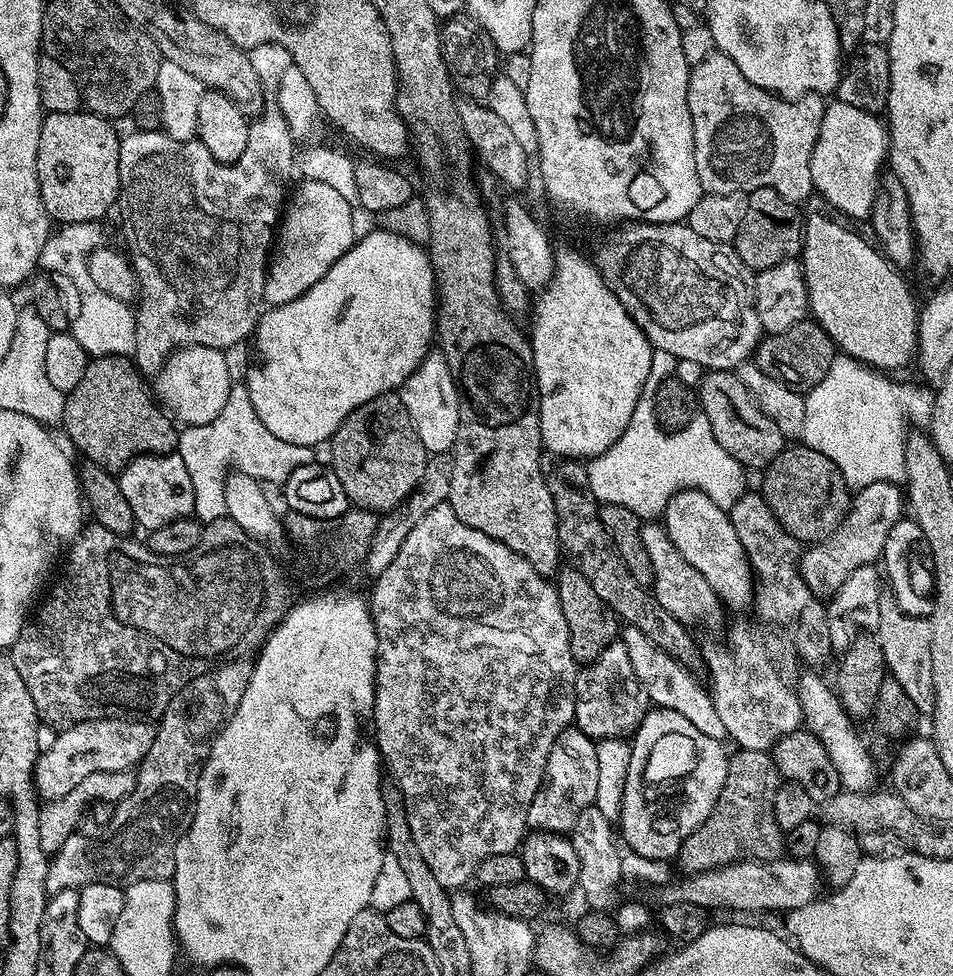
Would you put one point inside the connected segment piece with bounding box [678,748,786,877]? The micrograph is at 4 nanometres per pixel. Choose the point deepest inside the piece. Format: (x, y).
(742, 826)

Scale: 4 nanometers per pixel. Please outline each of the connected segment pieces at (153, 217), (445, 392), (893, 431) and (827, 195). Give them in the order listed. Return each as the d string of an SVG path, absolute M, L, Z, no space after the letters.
M268 106L263 109L249 123L248 141L242 158L238 158L232 164L223 164L206 150L206 146L199 142L185 142L170 138L163 130L159 132L141 132L132 130L120 141L120 153L118 154L118 174L120 175L120 198L118 201L118 213L120 220L124 223L124 240L128 243L127 255L130 257L132 269L136 272L138 292L142 299L139 301L140 308L135 309L136 313L136 351L134 363L145 377L155 377L168 357L177 348L185 348L191 344L198 346L210 346L221 350L229 350L235 344L240 344L244 339L255 333L256 325L259 324L262 315L264 302L264 279L268 277L268 261L270 249L274 244L274 229L282 219L282 209L286 204L286 192L284 187L288 184L288 175L294 172L294 152L292 156L292 132L288 129L289 121L280 109L275 106Z
M439 350L429 351L414 374L406 378L398 395L406 406L406 414L410 414L418 438L422 438L425 450L430 454L447 453L455 445L460 425L460 394L456 391L456 383L452 380L444 353Z
M836 354L826 376L812 388L807 389L806 426L803 443L818 450L842 470L849 491L857 492L873 482L890 481L903 483L907 477L906 456L910 439L908 423L916 428L927 429L932 422L936 393L931 387L915 388L912 384L895 384L892 378L879 370L873 370L852 356Z
M836 100L835 102L829 103L824 110L824 117L822 118L822 126L818 130L818 142L814 142L814 154L810 158L810 174L812 175L812 186L813 189L829 204L832 208L837 208L844 216L849 216L852 220L864 220L867 221L872 215L872 207L874 206L874 198L876 192L882 186L882 171L880 167L885 167L888 158L888 129L885 121L881 119L877 113L867 112L866 110L858 110L858 106L850 106L846 102Z

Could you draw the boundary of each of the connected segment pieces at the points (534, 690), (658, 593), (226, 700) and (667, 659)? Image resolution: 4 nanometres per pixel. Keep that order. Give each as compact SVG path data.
M446 502L434 506L410 530L394 562L390 562L390 566L375 577L374 583L370 611L376 631L376 697L371 723L374 725L376 747L380 749L383 767L396 775L394 784L404 797L410 834L414 834L414 842L418 842L418 851L422 858L426 858L426 866L430 866L434 878L438 878L444 888L460 890L467 885L464 884L467 880L475 877L476 867L482 858L490 858L490 854L510 854L523 845L529 831L528 811L534 802L534 794L538 794L540 789L550 746L554 746L558 734L573 723L576 701L574 682L578 665L570 654L566 618L562 614L556 585L551 579L539 576L526 558L502 542L482 534L482 530L466 526L466 522L462 522Z
M641 523L640 537L646 554L650 554L652 567L650 591L658 603L666 610L670 610L670 614L674 614L674 618L681 620L685 626L705 624L708 628L718 627L724 620L725 605L710 586L710 582L706 582L706 578L702 578L702 574L698 574L698 570L694 570L694 566L690 566L690 562L686 562L682 554L678 554L678 546L670 542L668 531L664 529L663 523Z
M231 660L217 664L210 674L193 680L189 687L182 689L173 698L159 717L156 741L138 765L134 790L130 790L128 797L116 804L114 818L107 833L99 838L74 834L66 838L66 842L51 857L48 876L44 879L49 893L61 892L67 888L81 890L92 883L127 886L139 880L172 879L174 850L192 825L192 811L196 808L198 794L198 778L204 769L206 753L211 748L216 733L235 714L238 702L248 685L248 679L252 677L252 664L249 661Z
M631 626L625 627L622 639L630 654L630 662L634 665L634 674L638 674L640 685L644 687L644 693L648 695L649 701L655 707L674 710L682 714L682 718L688 719L697 730L702 730L706 738L723 741L727 737L726 726L722 726L722 718L718 718L718 710L714 710L711 691L703 683L700 685L688 673L691 671L685 665L678 663L675 658L666 654L658 646L654 646L654 642L650 642L650 638L642 634L642 630Z

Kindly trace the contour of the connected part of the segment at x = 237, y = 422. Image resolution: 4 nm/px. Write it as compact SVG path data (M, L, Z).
M244 382L233 383L230 398L226 398L226 406L222 406L214 422L194 424L179 433L178 454L182 462L186 462L190 480L194 482L195 519L204 524L220 520L227 513L224 482L230 470L237 468L265 485L280 486L298 470L298 466L306 466L314 460L313 449L282 442L282 438L270 434L270 430L262 426L262 418L258 418Z

